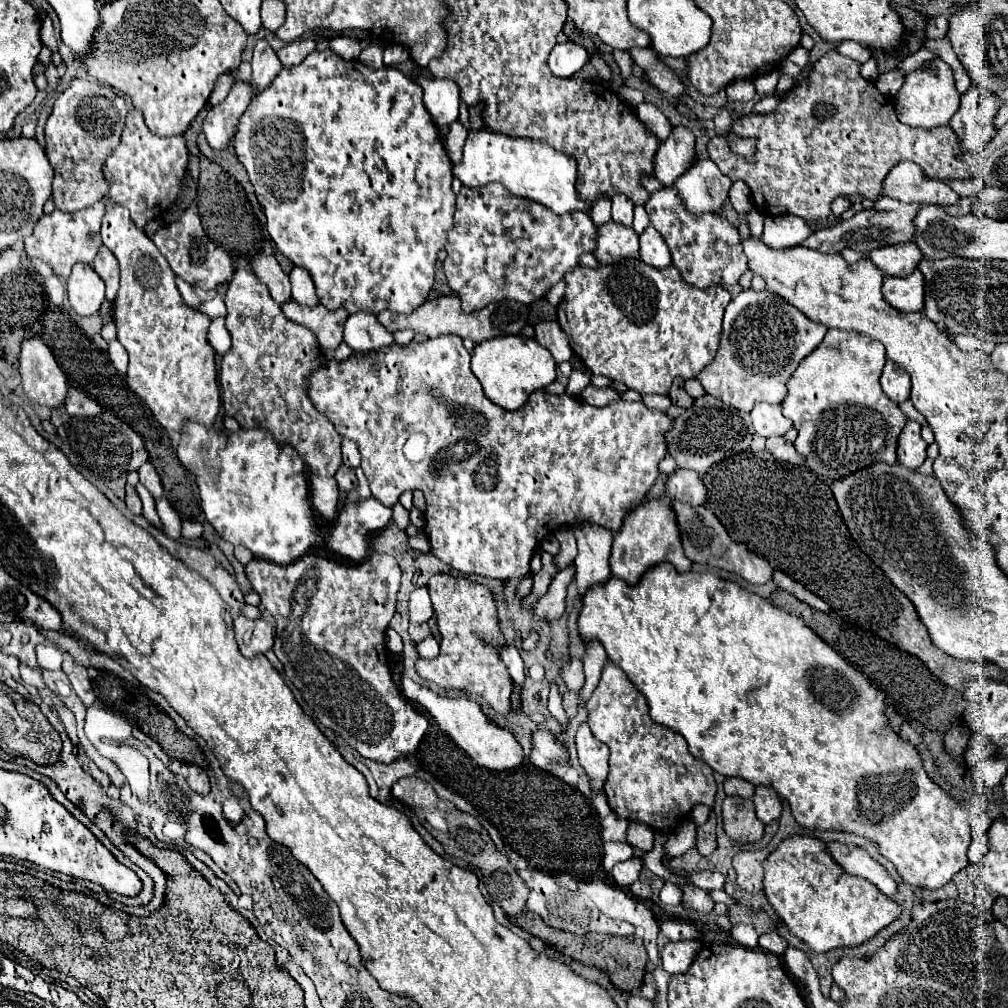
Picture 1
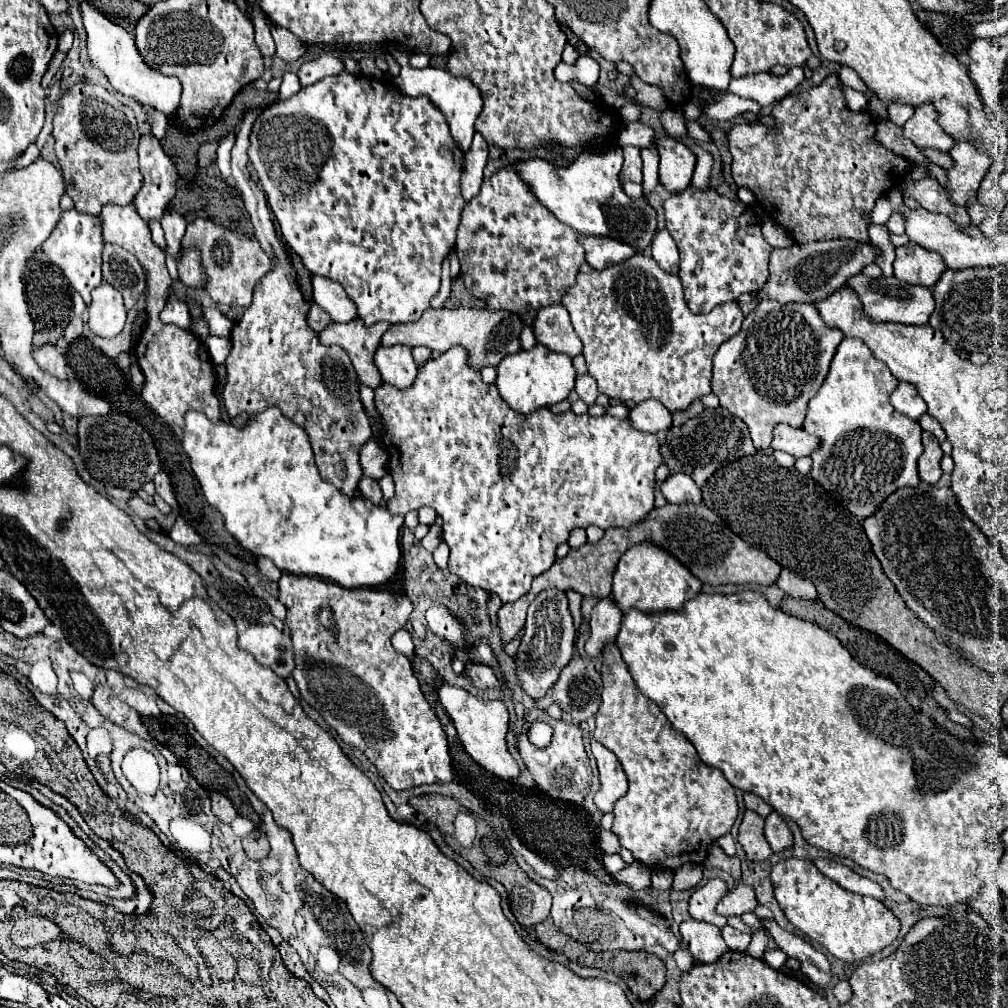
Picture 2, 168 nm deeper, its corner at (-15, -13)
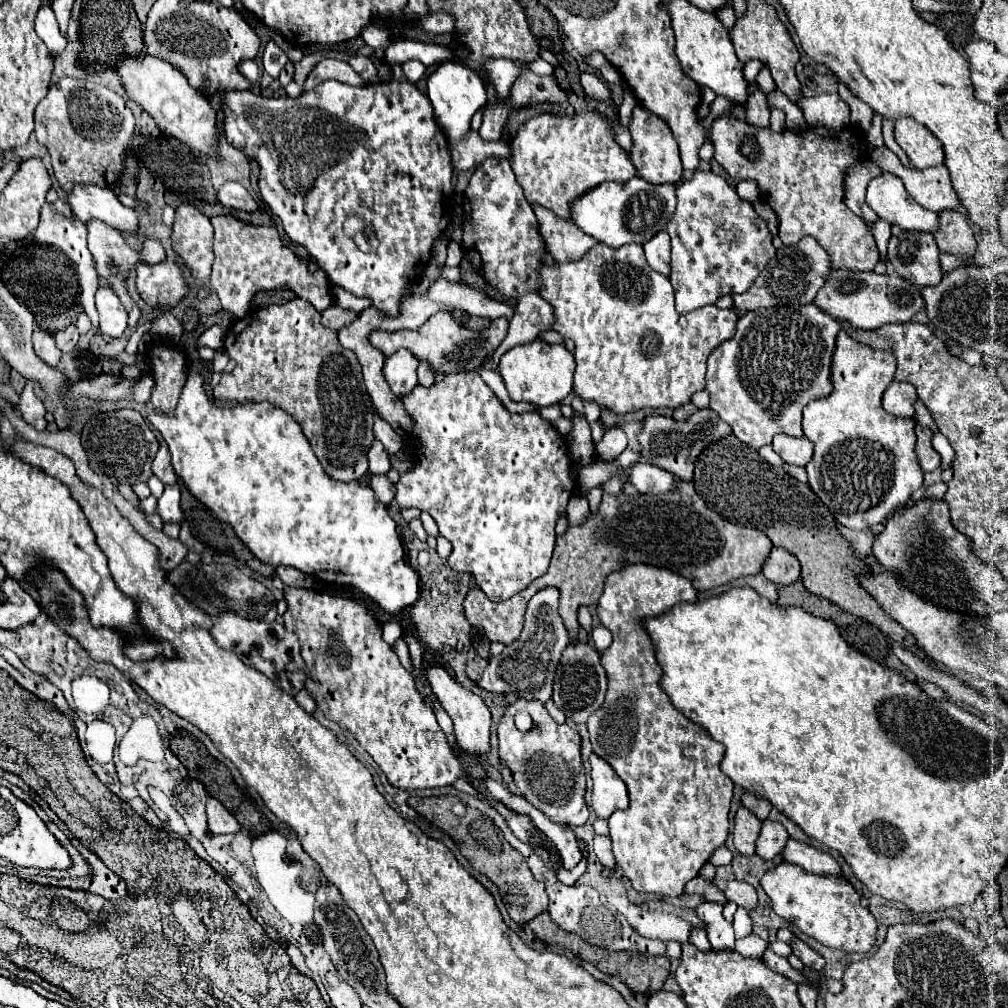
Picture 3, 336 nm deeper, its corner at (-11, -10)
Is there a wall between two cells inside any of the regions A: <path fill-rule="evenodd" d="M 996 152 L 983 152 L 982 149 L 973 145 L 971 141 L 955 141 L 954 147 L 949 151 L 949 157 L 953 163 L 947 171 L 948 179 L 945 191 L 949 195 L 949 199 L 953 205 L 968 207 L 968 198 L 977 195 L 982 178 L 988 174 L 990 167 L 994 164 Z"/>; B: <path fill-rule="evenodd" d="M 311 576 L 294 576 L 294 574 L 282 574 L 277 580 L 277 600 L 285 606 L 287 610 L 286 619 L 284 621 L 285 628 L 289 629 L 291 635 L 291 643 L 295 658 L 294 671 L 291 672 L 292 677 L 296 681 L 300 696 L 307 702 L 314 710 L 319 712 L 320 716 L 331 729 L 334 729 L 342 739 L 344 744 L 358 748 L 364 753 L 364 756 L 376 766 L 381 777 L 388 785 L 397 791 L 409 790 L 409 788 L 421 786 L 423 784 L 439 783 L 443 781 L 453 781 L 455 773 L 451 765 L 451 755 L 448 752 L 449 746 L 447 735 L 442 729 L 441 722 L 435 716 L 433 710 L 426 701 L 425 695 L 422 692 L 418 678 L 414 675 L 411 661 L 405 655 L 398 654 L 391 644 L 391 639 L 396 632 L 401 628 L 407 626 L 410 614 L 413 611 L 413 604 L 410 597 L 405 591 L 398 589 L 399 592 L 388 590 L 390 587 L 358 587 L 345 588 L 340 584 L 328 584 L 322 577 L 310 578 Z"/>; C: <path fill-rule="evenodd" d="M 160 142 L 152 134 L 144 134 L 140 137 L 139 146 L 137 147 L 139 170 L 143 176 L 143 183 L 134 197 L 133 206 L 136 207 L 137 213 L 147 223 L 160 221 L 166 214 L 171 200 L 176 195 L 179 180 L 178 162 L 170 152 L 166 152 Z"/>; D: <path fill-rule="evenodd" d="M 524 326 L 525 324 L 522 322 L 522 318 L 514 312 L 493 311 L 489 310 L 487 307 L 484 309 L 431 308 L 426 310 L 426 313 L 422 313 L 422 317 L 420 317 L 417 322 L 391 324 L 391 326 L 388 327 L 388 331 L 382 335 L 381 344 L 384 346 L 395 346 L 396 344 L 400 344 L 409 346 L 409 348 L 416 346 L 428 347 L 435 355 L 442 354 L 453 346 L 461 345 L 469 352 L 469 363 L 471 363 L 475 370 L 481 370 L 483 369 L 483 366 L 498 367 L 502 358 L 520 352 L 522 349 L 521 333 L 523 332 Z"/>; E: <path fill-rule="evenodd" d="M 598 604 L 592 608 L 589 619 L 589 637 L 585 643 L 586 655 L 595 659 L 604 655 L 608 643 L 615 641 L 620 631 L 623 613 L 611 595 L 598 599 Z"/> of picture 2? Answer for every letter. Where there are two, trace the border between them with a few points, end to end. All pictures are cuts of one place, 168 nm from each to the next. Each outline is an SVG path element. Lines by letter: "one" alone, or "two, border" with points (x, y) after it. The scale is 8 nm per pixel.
A: one
B: one
C: one
D: one
E: one

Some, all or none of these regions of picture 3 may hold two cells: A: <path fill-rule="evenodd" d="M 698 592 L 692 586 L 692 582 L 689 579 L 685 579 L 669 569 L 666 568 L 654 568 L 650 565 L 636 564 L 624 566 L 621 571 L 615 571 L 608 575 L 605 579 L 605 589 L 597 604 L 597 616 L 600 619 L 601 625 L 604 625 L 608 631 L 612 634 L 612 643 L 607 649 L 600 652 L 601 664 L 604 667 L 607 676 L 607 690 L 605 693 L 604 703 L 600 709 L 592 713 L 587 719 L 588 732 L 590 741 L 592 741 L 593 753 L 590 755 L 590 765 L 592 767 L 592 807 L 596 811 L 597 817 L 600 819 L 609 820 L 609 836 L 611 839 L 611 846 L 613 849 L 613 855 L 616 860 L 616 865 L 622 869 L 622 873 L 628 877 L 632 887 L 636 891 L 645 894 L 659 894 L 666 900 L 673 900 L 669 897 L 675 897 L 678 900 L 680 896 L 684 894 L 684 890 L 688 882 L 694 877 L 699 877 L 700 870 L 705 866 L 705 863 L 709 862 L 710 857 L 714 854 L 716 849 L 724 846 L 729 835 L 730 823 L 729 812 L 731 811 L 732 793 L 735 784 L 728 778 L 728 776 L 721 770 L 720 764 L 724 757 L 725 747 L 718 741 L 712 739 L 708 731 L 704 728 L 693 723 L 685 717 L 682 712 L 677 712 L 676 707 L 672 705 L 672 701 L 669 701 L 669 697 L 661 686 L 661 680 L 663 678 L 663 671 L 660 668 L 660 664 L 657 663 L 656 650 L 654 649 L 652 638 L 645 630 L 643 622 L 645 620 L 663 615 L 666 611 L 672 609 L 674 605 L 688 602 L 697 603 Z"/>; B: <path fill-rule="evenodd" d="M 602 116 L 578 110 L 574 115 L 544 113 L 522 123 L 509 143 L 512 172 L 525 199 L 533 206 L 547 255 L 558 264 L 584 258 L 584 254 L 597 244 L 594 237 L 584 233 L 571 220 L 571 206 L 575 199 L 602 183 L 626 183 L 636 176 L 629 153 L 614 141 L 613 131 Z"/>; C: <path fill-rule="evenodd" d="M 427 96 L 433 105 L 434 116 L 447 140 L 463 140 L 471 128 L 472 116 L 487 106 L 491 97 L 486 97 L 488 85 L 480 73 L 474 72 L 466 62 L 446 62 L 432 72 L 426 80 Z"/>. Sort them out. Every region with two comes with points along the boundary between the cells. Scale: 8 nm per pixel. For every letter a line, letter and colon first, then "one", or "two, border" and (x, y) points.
A: two, border (593, 753), (615, 772), (627, 790), (628, 806), (617, 810), (609, 820)
B: two, border (533, 206), (543, 206), (560, 218), (570, 220)
C: one

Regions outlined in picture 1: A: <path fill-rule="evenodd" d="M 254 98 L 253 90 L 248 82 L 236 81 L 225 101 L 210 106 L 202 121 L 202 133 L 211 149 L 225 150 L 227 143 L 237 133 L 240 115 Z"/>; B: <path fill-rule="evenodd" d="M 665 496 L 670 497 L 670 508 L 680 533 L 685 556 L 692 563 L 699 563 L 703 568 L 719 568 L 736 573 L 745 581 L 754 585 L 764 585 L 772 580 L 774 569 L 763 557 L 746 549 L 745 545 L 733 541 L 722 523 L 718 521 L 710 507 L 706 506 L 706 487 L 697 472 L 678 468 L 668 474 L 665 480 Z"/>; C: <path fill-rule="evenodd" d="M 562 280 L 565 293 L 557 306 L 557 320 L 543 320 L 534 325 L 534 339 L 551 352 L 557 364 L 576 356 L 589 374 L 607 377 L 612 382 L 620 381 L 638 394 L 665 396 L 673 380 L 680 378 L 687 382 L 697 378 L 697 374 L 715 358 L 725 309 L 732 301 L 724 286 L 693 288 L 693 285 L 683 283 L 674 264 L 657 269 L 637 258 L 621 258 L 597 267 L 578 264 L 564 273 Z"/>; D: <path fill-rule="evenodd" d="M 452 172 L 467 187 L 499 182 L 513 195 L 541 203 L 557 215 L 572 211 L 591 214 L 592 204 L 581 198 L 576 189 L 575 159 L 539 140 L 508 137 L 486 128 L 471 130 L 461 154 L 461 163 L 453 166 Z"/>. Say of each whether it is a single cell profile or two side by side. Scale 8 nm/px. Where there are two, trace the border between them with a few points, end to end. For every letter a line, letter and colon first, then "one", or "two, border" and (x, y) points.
A: one
B: two, border (672, 500), (678, 499), (693, 506), (705, 505)
C: two, border (557, 319), (558, 324), (566, 334), (574, 355)
D: one

